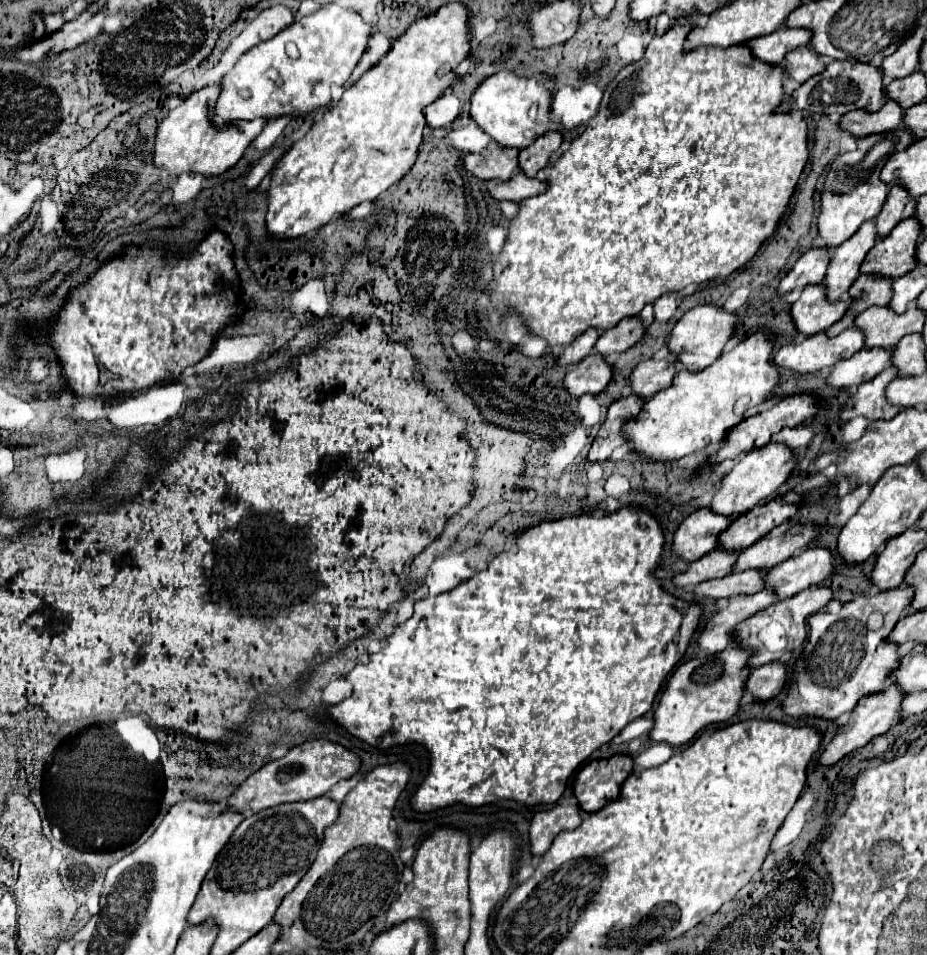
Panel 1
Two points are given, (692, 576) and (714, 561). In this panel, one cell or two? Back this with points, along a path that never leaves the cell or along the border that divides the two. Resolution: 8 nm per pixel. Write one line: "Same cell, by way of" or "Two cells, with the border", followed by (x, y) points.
Same cell, by way of (697, 578)

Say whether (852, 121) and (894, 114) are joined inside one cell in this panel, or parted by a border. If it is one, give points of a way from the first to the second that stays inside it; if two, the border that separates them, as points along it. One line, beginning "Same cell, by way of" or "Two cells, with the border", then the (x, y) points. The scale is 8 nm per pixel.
Same cell, by way of (861, 118)

